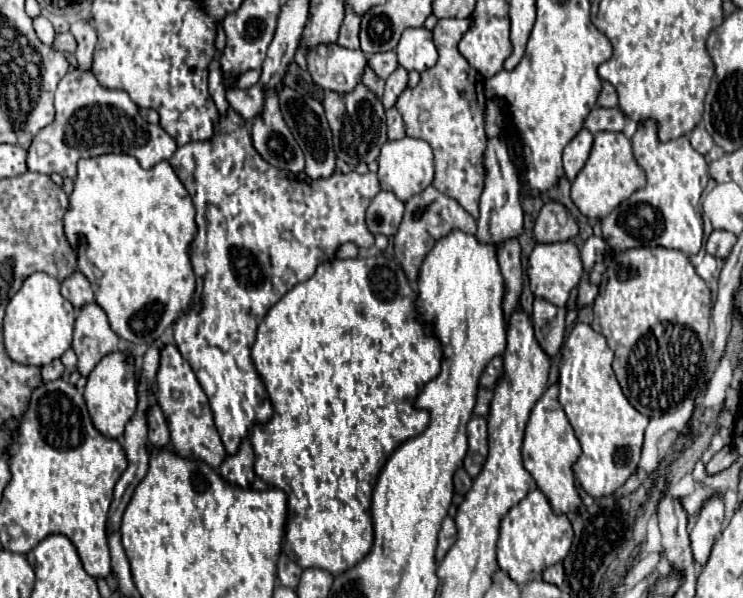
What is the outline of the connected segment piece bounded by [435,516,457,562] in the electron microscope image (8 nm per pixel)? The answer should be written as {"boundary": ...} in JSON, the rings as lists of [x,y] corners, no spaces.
{"boundary":[[[447,516],[445,520],[443,520],[443,528],[441,528],[441,532],[439,532],[439,546],[437,546],[437,562],[441,562],[443,558],[445,558],[445,554],[447,554],[447,550],[453,546],[453,542],[455,542],[455,536],[457,536],[457,528],[455,528],[455,522],[453,522],[453,518],[451,516]]]}

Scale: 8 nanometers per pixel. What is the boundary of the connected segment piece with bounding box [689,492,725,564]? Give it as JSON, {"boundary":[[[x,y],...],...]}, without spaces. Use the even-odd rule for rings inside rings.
{"boundary":[[[717,492],[705,500],[699,512],[699,520],[689,534],[695,562],[699,564],[707,562],[711,546],[715,542],[715,536],[721,532],[723,522],[725,522],[725,504],[723,504],[723,494]]]}

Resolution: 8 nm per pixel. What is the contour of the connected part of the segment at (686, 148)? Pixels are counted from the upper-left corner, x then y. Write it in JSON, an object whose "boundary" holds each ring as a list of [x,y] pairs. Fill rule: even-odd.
{"boundary":[[[641,122],[631,142],[635,160],[647,174],[647,186],[631,194],[631,198],[621,202],[609,216],[601,220],[605,242],[615,254],[639,246],[675,248],[687,256],[697,254],[703,246],[703,220],[699,198],[709,180],[705,158],[691,148],[687,136],[659,142],[655,122]],[[649,222],[657,222],[657,226],[653,228],[649,226]]]}

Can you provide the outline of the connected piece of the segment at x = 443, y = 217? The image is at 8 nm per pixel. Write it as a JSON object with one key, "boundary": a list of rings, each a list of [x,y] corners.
{"boundary":[[[433,186],[425,188],[421,194],[415,194],[411,200],[405,202],[403,222],[395,234],[395,258],[403,266],[403,272],[411,284],[415,284],[415,280],[417,280],[417,272],[419,272],[419,266],[421,266],[425,254],[433,248],[433,244],[439,238],[443,238],[445,234],[449,234],[455,228],[459,228],[467,234],[475,234],[477,224],[475,224],[473,216],[467,214],[459,202],[441,194]]]}

